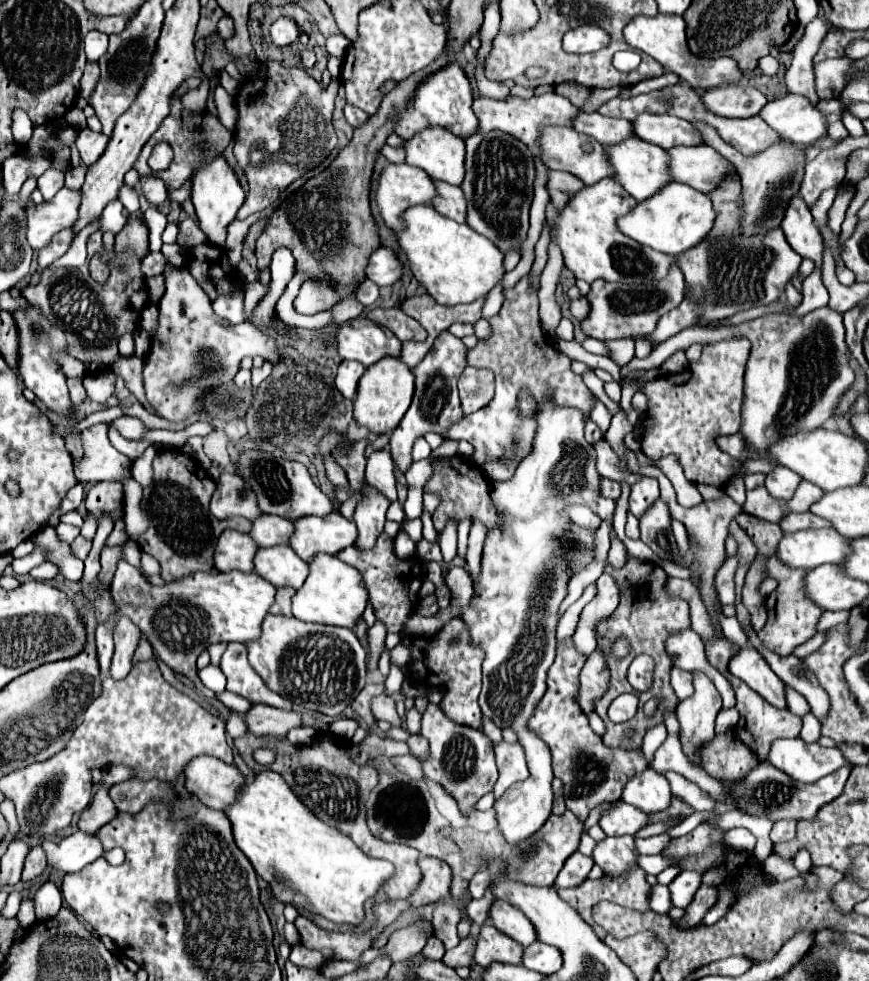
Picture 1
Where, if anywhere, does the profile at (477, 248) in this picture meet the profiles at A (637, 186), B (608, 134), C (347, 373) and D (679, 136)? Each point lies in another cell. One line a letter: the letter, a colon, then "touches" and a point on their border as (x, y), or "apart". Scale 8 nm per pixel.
A: apart
B: apart
C: apart
D: apart

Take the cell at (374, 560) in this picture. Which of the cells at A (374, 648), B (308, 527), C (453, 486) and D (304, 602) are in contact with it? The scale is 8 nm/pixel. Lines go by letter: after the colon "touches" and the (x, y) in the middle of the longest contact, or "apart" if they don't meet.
A: touches (383, 625)
B: touches (345, 548)
C: apart
D: touches (359, 573)

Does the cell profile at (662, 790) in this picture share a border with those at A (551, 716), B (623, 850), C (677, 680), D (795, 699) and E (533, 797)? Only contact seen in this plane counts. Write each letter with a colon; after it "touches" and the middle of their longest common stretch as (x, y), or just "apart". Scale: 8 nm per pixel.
A: touches (629, 780)
B: apart
C: apart
D: apart
E: apart

